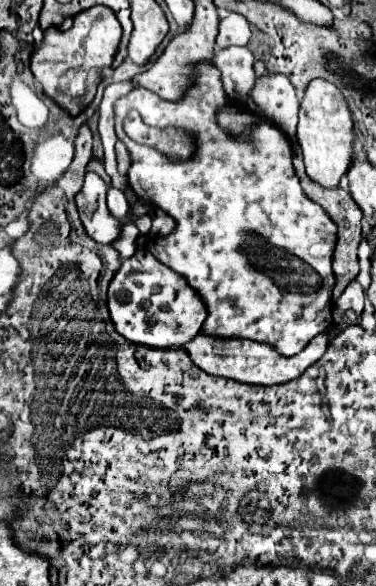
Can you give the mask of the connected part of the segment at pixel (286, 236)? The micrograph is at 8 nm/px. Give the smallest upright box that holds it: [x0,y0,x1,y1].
[114,62,338,356]

